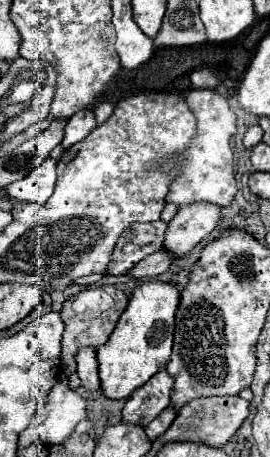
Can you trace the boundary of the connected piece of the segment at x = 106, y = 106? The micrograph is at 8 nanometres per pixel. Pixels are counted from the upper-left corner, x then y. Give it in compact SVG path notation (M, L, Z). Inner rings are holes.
M102 102L102 104L98 104L98 106L94 108L96 124L98 124L98 126L100 126L100 124L104 124L104 122L112 116L112 112L114 112L114 106L112 106L110 102Z

